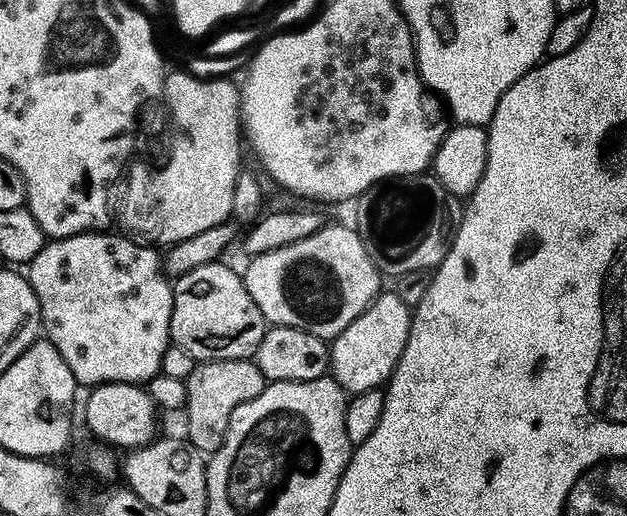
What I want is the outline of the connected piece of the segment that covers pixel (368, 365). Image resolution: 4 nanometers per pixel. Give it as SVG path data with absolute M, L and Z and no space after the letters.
M384 290L372 301L371 306L362 310L346 330L342 330L330 341L330 375L343 386L345 393L355 394L383 389L392 371L406 350L406 342L412 325L412 309L396 296L395 291Z

